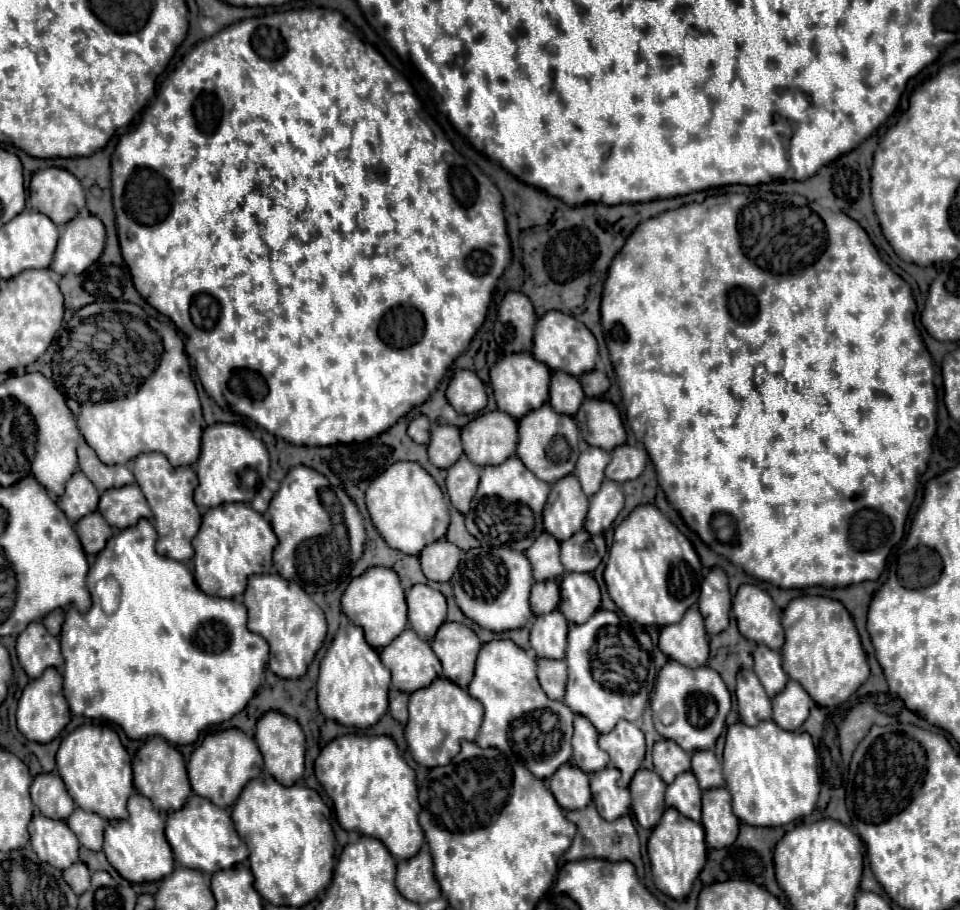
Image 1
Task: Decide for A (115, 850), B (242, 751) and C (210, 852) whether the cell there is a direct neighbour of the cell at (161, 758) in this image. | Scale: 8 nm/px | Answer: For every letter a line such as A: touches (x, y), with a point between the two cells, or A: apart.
A: touches (150, 801)
B: touches (187, 776)
C: touches (181, 805)

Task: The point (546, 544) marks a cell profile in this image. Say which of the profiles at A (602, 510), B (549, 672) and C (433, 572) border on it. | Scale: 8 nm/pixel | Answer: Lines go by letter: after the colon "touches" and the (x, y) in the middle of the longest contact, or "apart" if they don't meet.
A: apart
B: apart
C: apart

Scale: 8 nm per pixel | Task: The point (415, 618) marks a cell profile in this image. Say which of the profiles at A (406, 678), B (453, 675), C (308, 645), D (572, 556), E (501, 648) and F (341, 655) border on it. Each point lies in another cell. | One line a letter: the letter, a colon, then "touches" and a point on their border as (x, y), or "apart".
A: touches (418, 635)
B: touches (437, 630)
C: apart
D: apart
E: apart
F: apart

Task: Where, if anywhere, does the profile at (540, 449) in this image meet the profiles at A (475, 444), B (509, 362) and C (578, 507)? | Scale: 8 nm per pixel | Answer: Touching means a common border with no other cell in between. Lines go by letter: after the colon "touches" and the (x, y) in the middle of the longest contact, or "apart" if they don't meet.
A: touches (517, 436)
B: touches (532, 409)
C: touches (561, 478)

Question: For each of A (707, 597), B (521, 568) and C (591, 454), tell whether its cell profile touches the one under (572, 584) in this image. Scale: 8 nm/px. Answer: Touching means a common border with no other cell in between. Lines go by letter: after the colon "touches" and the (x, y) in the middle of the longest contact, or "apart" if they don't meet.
A: apart
B: apart
C: apart

